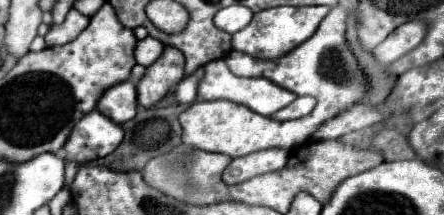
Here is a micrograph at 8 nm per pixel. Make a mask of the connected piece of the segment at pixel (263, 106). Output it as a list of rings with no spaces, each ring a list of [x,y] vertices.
[[[217,59],[217,61],[211,61],[205,65],[205,75],[201,77],[199,87],[197,87],[197,97],[207,99],[207,101],[213,101],[213,99],[239,101],[259,115],[273,115],[279,109],[293,103],[297,95],[287,91],[287,89],[281,89],[279,85],[275,85],[273,81],[267,81],[265,77],[237,77],[229,71],[229,67],[225,65],[223,59]]]

